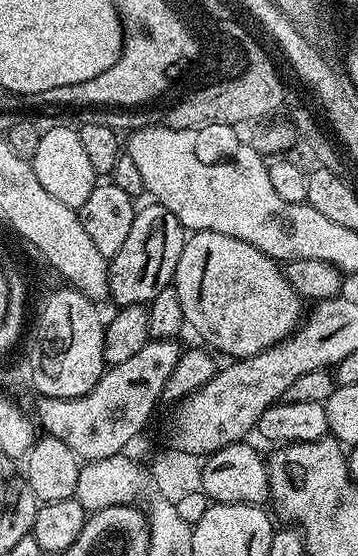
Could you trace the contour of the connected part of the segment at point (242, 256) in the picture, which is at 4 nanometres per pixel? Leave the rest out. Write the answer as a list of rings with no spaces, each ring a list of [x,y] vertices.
[[[217,231],[193,232],[186,239],[173,287],[179,294],[179,303],[183,305],[186,325],[194,328],[214,353],[229,356],[225,358],[259,354],[287,339],[303,320],[303,300],[288,282],[280,263],[250,243]]]

